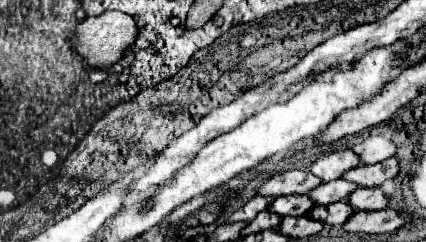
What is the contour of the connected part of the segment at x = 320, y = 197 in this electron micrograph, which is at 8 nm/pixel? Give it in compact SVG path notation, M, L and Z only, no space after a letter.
M342 178L338 180L332 180L332 182L326 182L326 184L320 184L318 188L310 190L308 196L314 204L332 204L332 202L338 202L338 200L346 200L350 192L354 192L358 186L354 186L352 182L346 182Z

